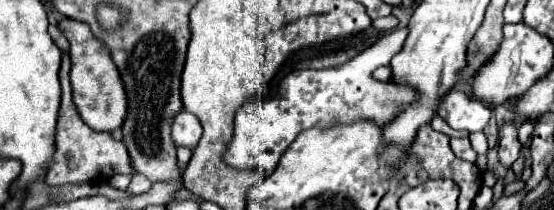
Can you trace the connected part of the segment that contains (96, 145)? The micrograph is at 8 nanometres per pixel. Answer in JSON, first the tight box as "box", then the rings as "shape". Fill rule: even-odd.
{"box":[45,56,135,186],"shape":[[[63,56],[61,70],[61,108],[59,108],[59,120],[57,120],[57,134],[55,134],[55,160],[51,164],[51,170],[45,176],[45,184],[55,186],[69,186],[69,184],[85,184],[91,180],[105,178],[105,174],[135,174],[129,154],[125,150],[123,142],[117,142],[111,134],[95,132],[91,130],[79,116],[73,98],[71,98],[71,84],[69,84],[69,56]]]}

